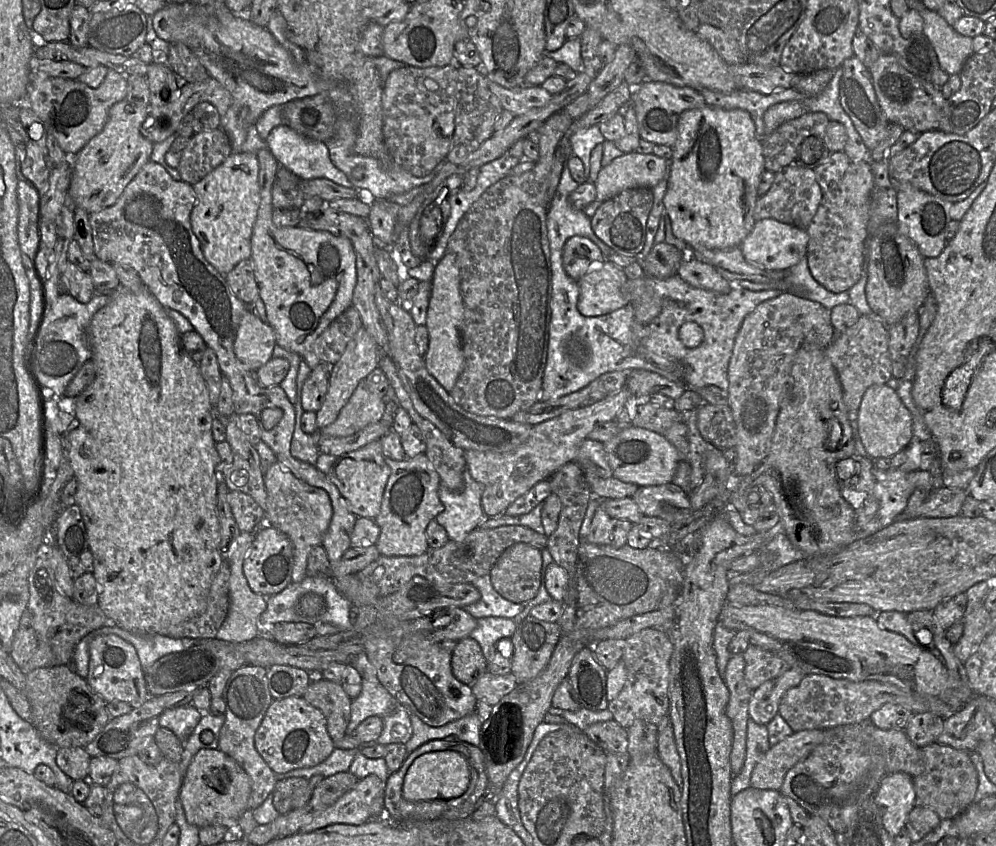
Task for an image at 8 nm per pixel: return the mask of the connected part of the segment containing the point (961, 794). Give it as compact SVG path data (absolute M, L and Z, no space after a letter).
M937 742L924 746L920 751L925 770L912 777L916 792L915 806L931 808L940 820L954 819L974 803L978 788L978 774L970 759L970 752L956 750Z

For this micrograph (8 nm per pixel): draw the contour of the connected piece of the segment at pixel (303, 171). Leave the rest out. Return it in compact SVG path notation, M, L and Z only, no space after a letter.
M285 124L275 127L266 142L267 148L279 165L284 166L299 178L305 180L325 178L345 188L352 188L352 183L346 174L339 170L330 160L329 150L325 143L305 138Z

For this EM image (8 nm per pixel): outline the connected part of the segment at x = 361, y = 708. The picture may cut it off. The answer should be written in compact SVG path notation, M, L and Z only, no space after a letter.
M365 651L354 656L352 665L357 669L362 678L362 690L358 697L352 700L351 716L346 729L346 735L355 735L355 730L362 721L370 716L378 716L383 721L383 730L379 738L376 740L376 743L385 746L394 743L406 744L412 736L412 725L408 710L380 683L376 670L368 660Z

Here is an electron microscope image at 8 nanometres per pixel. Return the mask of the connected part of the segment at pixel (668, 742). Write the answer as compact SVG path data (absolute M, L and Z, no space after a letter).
M669 712L668 716L663 718L661 725L658 727L657 755L662 763L670 770L671 776L681 791L681 763L675 743L673 728L669 719Z

